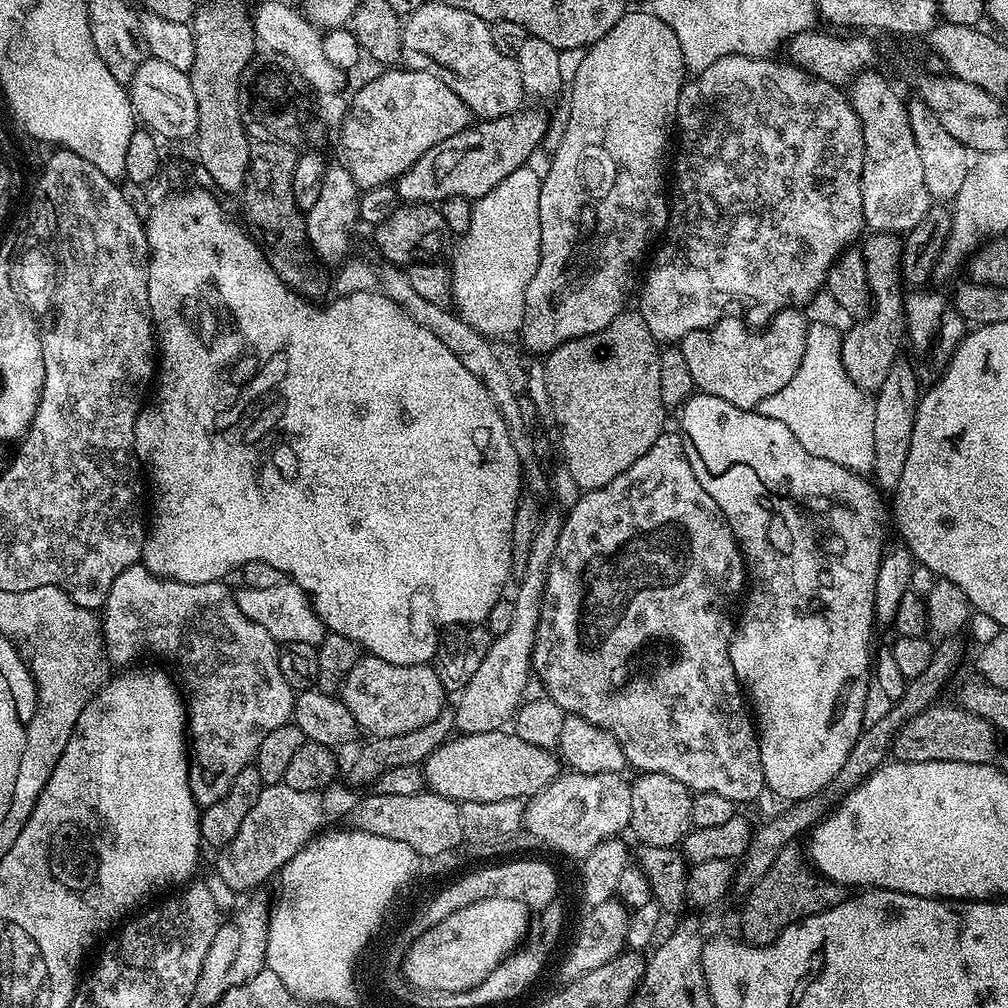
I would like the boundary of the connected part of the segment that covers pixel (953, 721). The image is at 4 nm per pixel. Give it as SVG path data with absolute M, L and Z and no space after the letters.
M940 702L922 710L917 717L910 718L901 729L897 730L890 747L891 755L900 762L909 760L910 762L993 763L997 759L996 729L990 722L986 722L986 718L978 718L978 714L967 712L955 703L952 704Z

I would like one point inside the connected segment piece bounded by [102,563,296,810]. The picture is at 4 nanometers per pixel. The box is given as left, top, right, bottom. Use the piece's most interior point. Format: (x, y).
(235, 695)

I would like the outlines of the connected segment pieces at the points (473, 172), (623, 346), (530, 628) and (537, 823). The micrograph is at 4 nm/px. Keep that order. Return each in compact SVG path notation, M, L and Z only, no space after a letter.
M526 108L493 120L481 119L446 138L446 142L430 146L430 150L426 150L426 154L422 154L422 158L418 158L418 162L414 162L414 166L407 168L395 181L397 197L404 204L436 206L455 196L473 202L491 196L494 186L498 186L502 178L510 178L514 170L531 161L528 159L535 154L536 147L548 132L547 118L536 108Z
M636 310L622 311L610 326L547 353L542 365L564 451L562 464L581 490L614 482L665 431L666 409L662 390L658 390L659 357L658 342Z
M545 511L541 515L530 542L530 558L526 558L526 566L519 577L520 589L512 600L514 618L510 630L489 643L482 662L476 667L474 674L467 677L465 684L468 685L465 686L460 701L454 705L456 728L461 733L501 731L507 725L504 723L507 720L509 723L515 717L517 708L524 700L524 691L532 672L532 651L540 617L540 603L544 600L548 567L554 558L554 546L558 546L558 534L562 534L563 525L564 516L560 512Z
M571 770L565 771L557 776L550 786L546 786L537 794L531 797L524 806L524 828L536 840L541 840L548 848L561 852L564 856L577 856L583 858L609 838L616 838L621 835L623 828L627 829L632 822L630 814L630 794L632 793L631 783L618 772L610 774L582 774Z

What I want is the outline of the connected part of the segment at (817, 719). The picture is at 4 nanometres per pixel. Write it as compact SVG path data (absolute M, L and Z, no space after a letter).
M697 391L680 407L680 409L678 409L678 416L680 416L681 428L679 428L679 431L682 433L684 451L688 454L690 466L694 470L698 482L702 482L702 490L706 490L706 494L710 494L710 498L714 498L714 502L718 502L722 514L728 519L728 524L732 527L732 531L736 533L736 542L740 545L740 554L744 558L747 585L749 587L751 587L751 585L764 586L764 620L761 620L754 612L746 613L741 620L739 617L738 623L735 625L732 634L732 641L730 642L730 662L734 666L737 678L740 680L741 689L743 689L747 699L750 701L750 708L754 713L755 723L758 725L760 757L762 758L762 770L764 771L764 782L767 791L769 793L772 791L774 795L781 796L781 798L784 799L784 802L793 802L808 799L811 796L819 796L827 789L831 779L838 774L838 770L841 769L842 764L846 761L847 755L850 754L850 750L855 744L855 740L859 738L860 733L866 724L866 719L864 720L864 703L868 700L868 684L870 688L870 654L868 658L868 643L872 640L872 628L874 629L874 598L876 597L878 566L880 565L880 559L884 557L884 549L886 547L886 541L884 541L884 520L880 517L881 493L878 491L875 483L873 483L871 479L865 478L861 473L846 470L846 466L838 466L838 462L826 462L826 458L818 458L817 456L810 455L802 446L802 442L798 442L798 438L794 438L794 434L790 434L790 426L786 426L774 418L766 418L758 410L730 406L730 402L722 402L722 398L714 398L710 394Z

